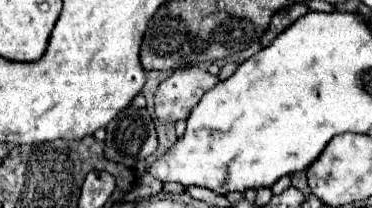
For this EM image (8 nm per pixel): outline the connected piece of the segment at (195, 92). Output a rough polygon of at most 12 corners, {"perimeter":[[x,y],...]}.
{"perimeter":[[183,66],[155,92],[163,124],[187,120],[217,84],[205,68]]}

